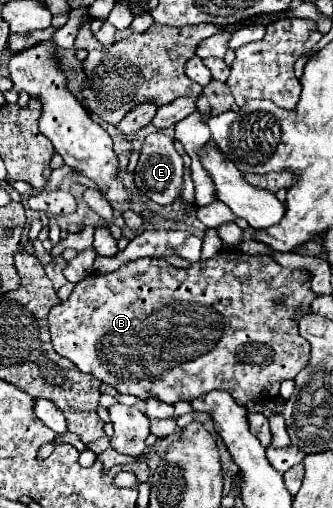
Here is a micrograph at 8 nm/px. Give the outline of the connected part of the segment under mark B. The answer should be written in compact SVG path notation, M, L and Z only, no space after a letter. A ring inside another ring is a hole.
M226 251L226 253L216 253L212 259L206 261L206 267L200 269L198 263L194 263L190 269L178 269L172 267L166 259L134 259L116 269L114 273L92 273L84 281L76 283L72 295L68 297L66 303L60 303L50 309L48 315L48 325L52 333L52 345L58 351L58 355L70 359L80 371L94 375L98 381L112 385L118 393L122 395L134 395L138 399L160 399L164 403L176 403L180 399L184 401L194 401L202 395L206 395L212 389L228 391L238 405L246 405L248 401L266 401L278 397L280 383L286 379L294 379L306 365L310 357L310 343L300 337L298 333L298 319L306 313L310 313L310 303L316 297L316 293L310 289L310 281L304 269L286 269L278 265L272 257L268 255L244 255L240 251ZM300 279L300 285L290 285L292 281ZM274 299L284 299L284 305L276 305ZM298 305L304 305L304 313L296 315Z

